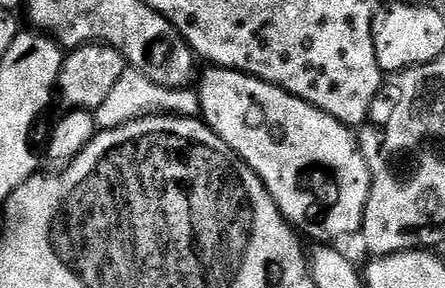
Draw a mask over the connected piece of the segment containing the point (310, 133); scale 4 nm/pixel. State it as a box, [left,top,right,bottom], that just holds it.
[198,66,372,242]

